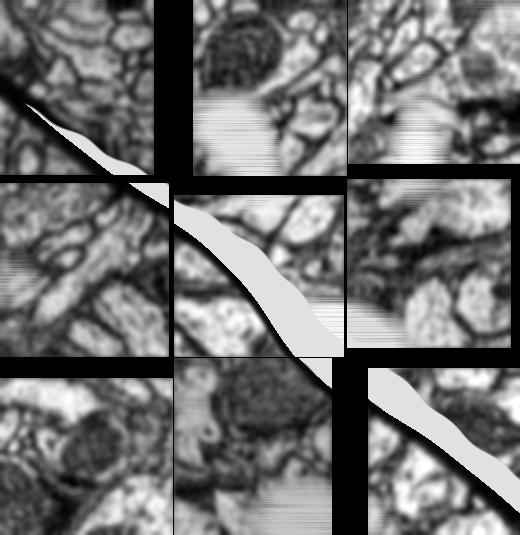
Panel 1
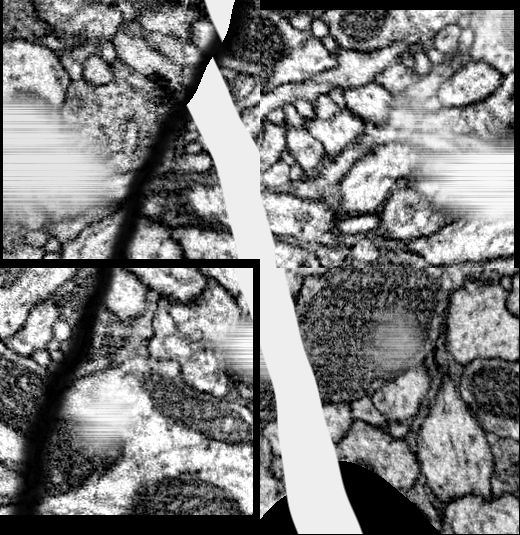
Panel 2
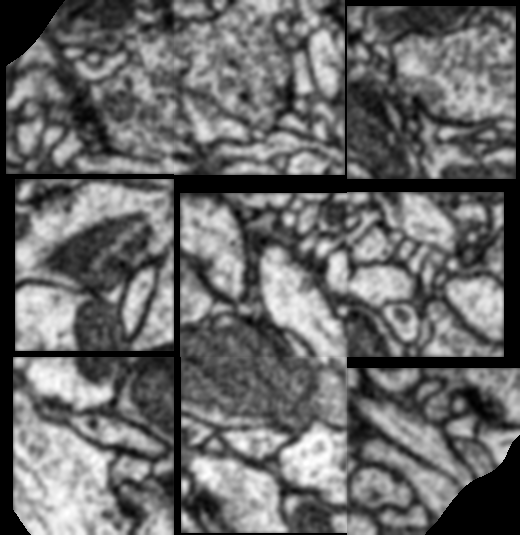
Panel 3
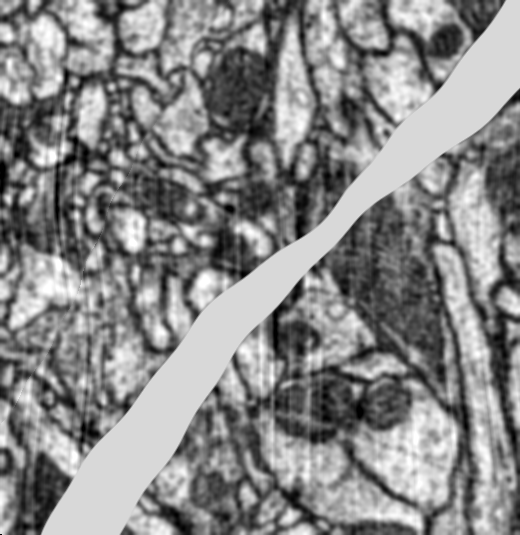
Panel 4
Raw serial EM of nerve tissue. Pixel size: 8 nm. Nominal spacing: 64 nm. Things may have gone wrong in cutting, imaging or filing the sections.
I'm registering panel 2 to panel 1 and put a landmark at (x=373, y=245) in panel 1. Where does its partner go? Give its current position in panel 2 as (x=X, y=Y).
(x=420, y=250)

